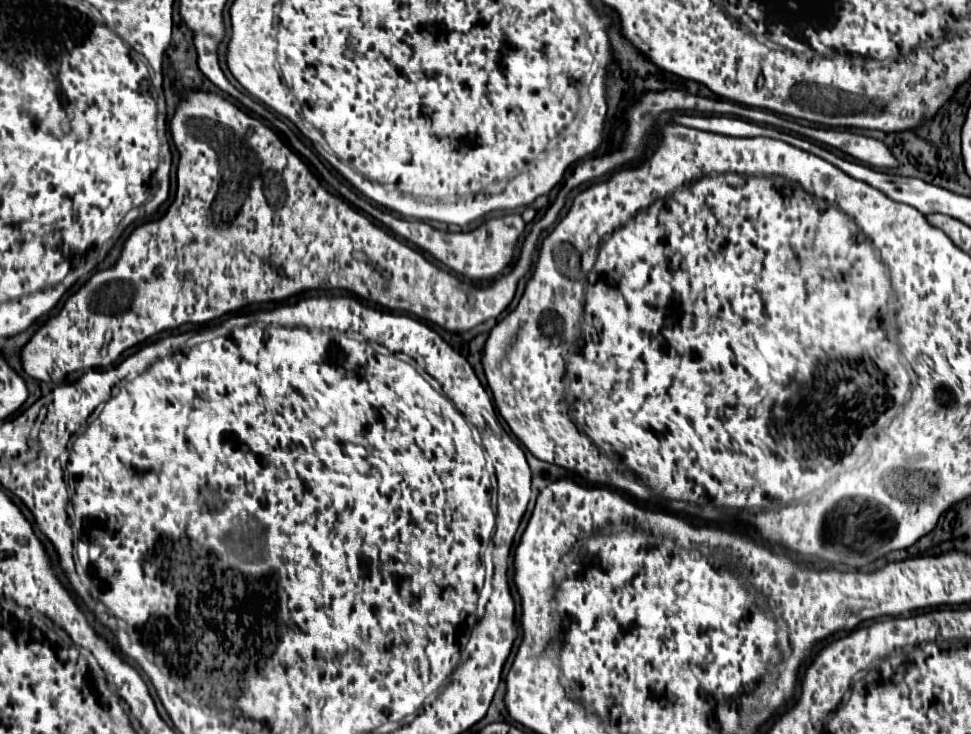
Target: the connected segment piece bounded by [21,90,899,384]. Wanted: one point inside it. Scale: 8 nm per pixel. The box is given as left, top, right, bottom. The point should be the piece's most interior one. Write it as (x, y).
(249, 246)

